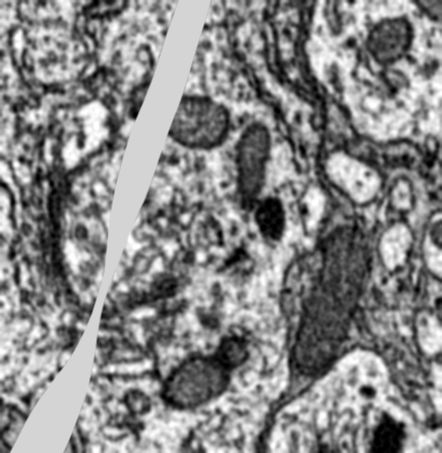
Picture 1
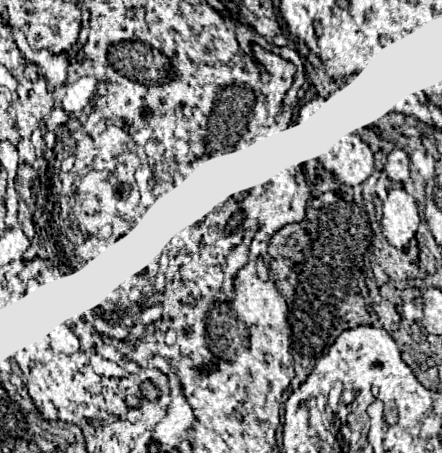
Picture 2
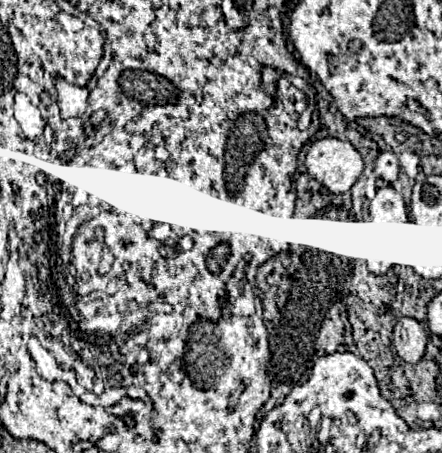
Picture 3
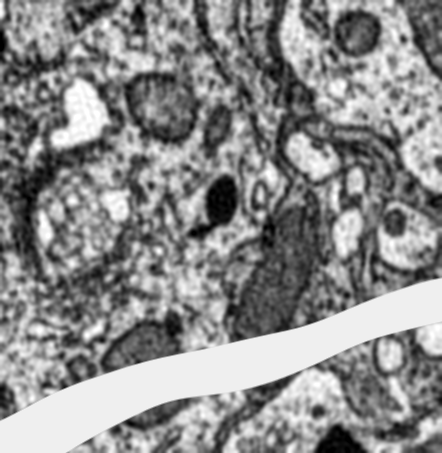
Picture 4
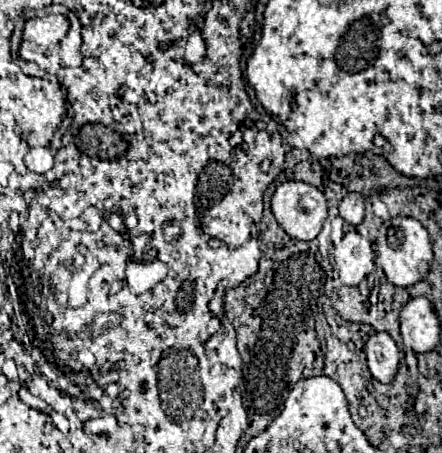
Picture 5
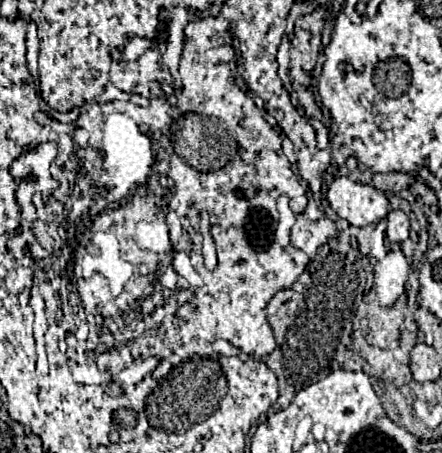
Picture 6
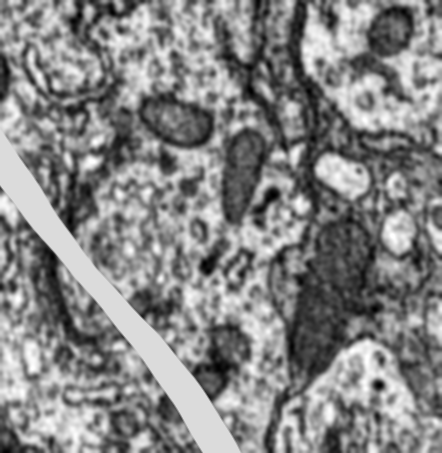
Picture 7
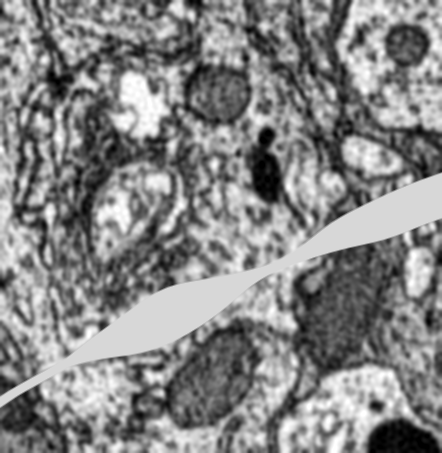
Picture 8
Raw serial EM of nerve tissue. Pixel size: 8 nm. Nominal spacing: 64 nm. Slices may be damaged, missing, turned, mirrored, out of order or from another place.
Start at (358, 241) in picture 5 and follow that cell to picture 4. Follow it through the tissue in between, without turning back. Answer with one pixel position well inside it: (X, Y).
(348, 228)

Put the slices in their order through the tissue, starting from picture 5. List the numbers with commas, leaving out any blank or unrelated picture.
5, 3, 2, 7, 1, 4, 6, 8

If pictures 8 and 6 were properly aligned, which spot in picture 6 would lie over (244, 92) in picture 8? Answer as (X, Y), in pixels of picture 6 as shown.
(234, 143)

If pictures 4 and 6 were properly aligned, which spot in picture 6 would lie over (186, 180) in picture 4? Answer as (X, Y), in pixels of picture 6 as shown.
(223, 209)

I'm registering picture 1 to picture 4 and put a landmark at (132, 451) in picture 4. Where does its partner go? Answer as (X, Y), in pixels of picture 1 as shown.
(171, 435)

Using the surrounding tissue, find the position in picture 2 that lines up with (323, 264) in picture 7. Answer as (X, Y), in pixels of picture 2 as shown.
(322, 246)

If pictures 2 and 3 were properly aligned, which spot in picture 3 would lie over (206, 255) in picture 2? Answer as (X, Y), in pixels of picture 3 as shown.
(193, 279)

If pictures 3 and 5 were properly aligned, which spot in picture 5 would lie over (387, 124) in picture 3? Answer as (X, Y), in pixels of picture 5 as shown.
(352, 164)

